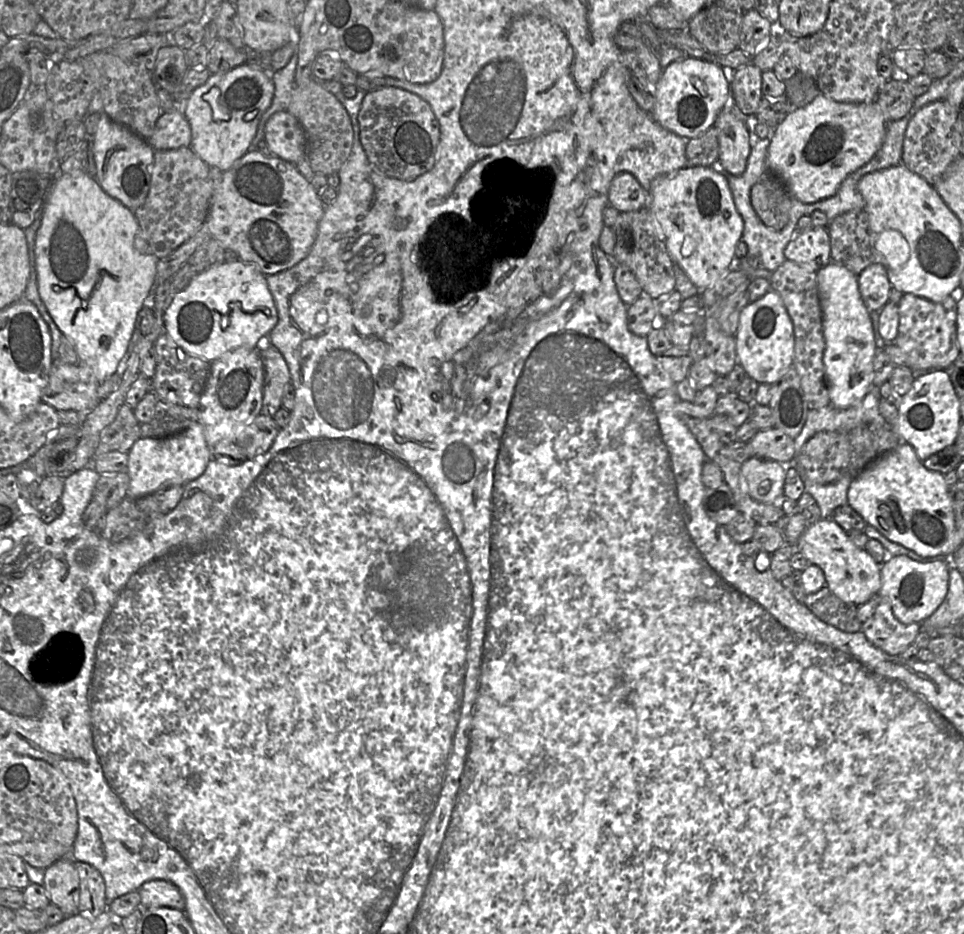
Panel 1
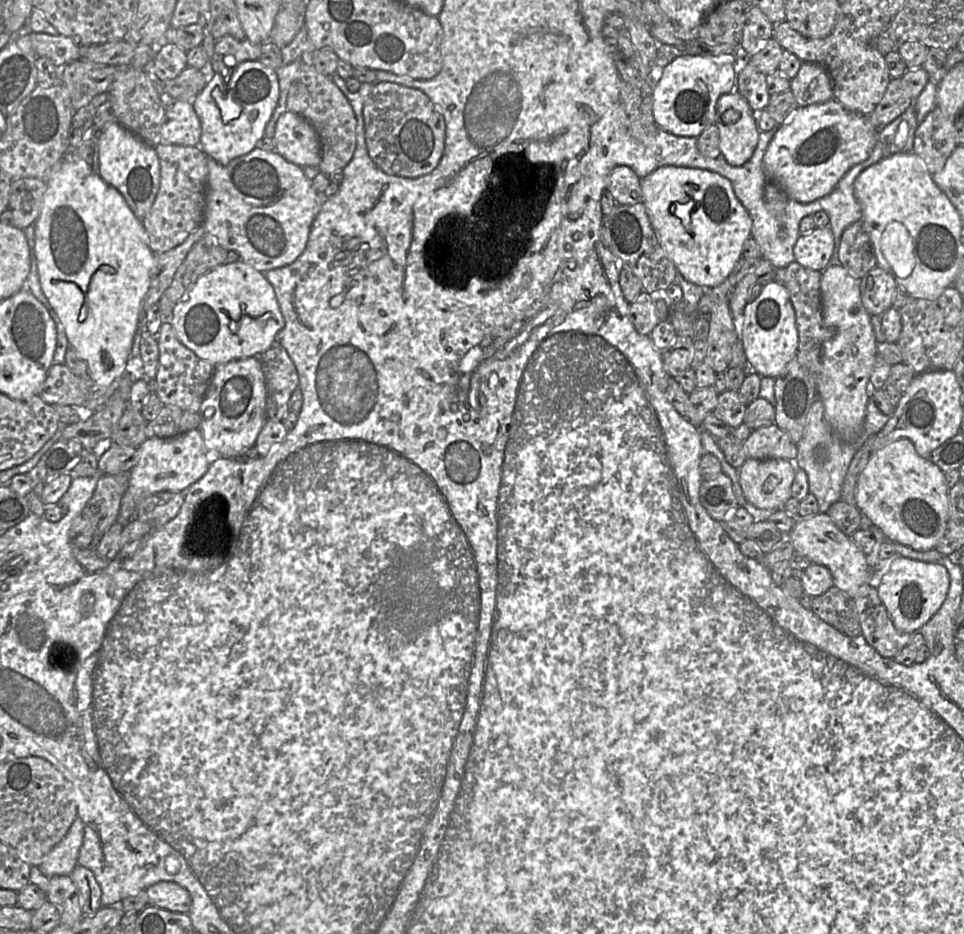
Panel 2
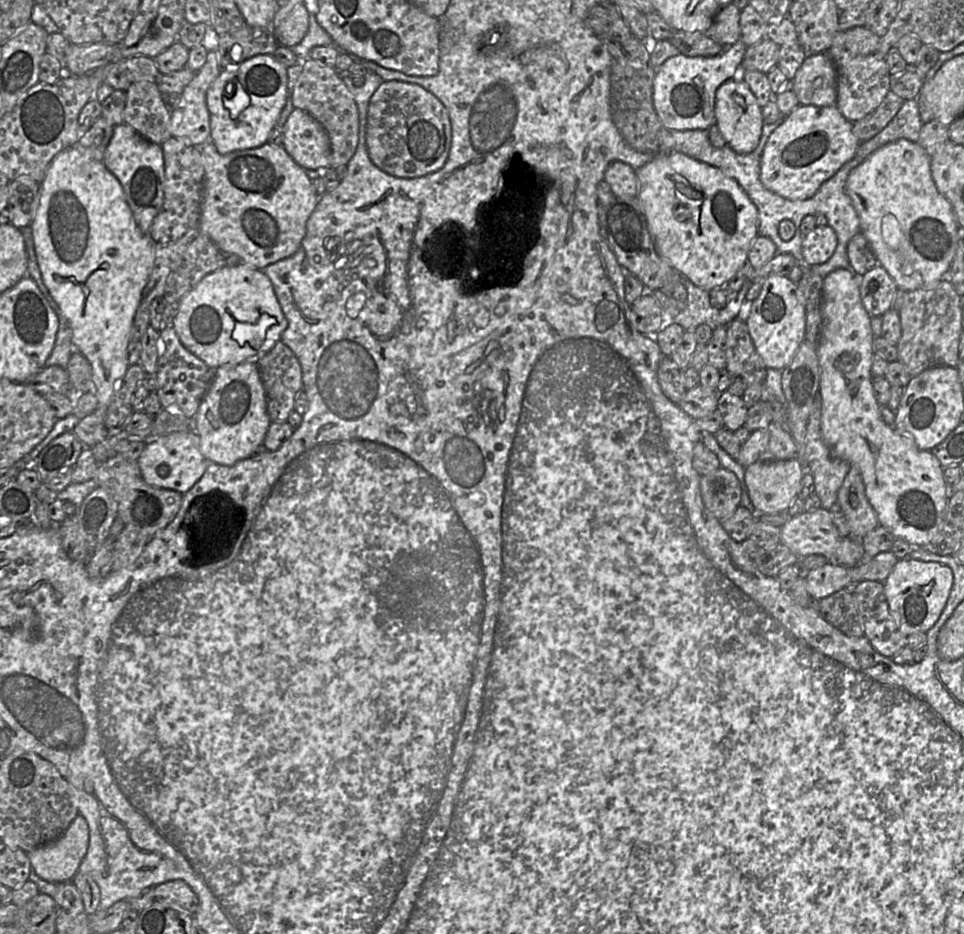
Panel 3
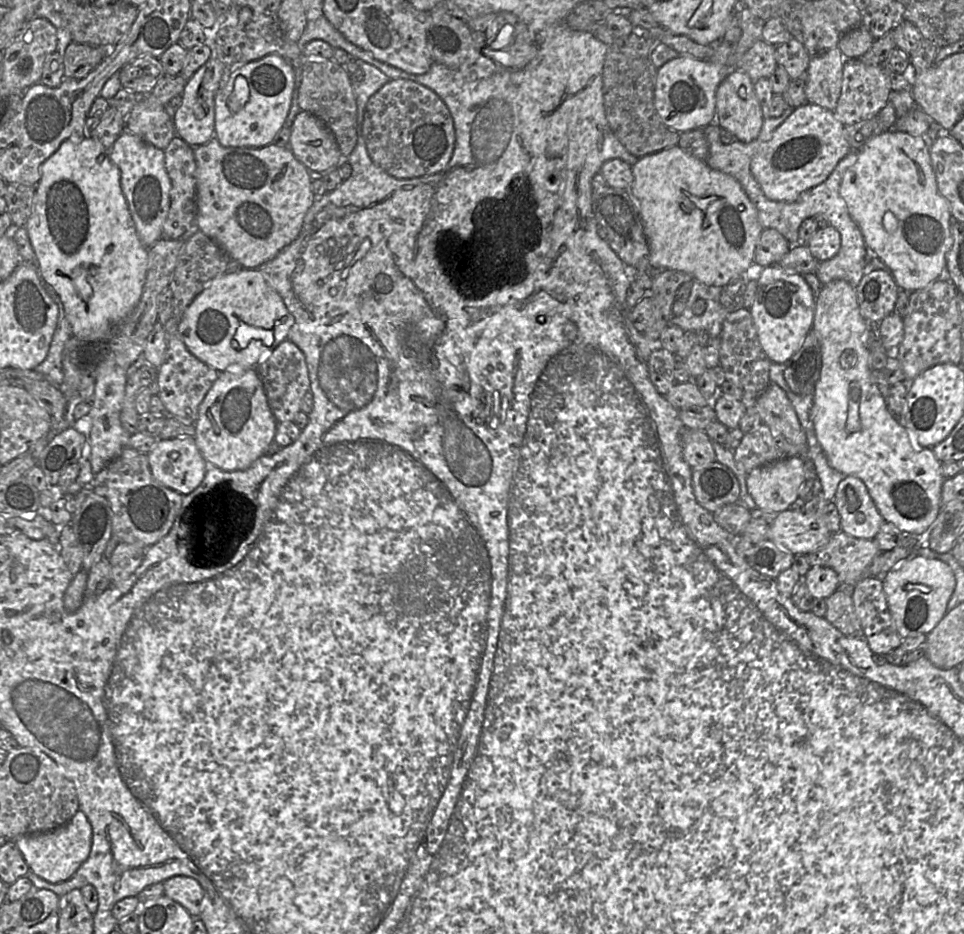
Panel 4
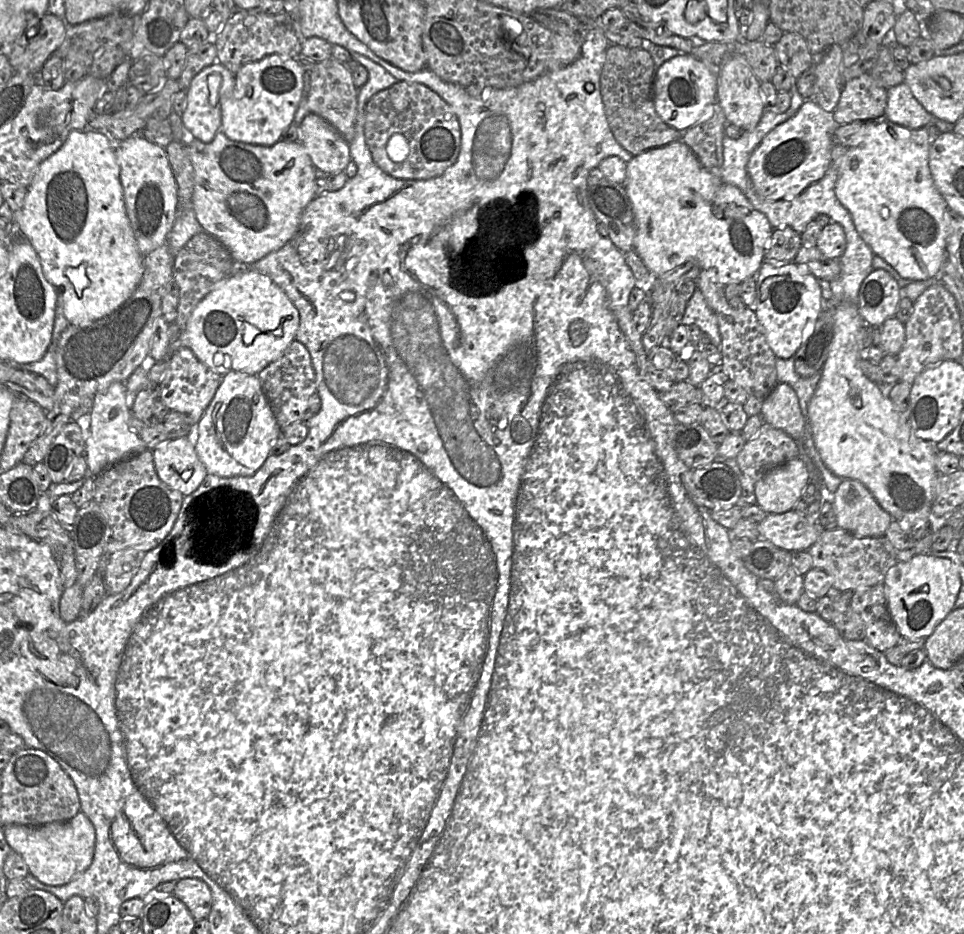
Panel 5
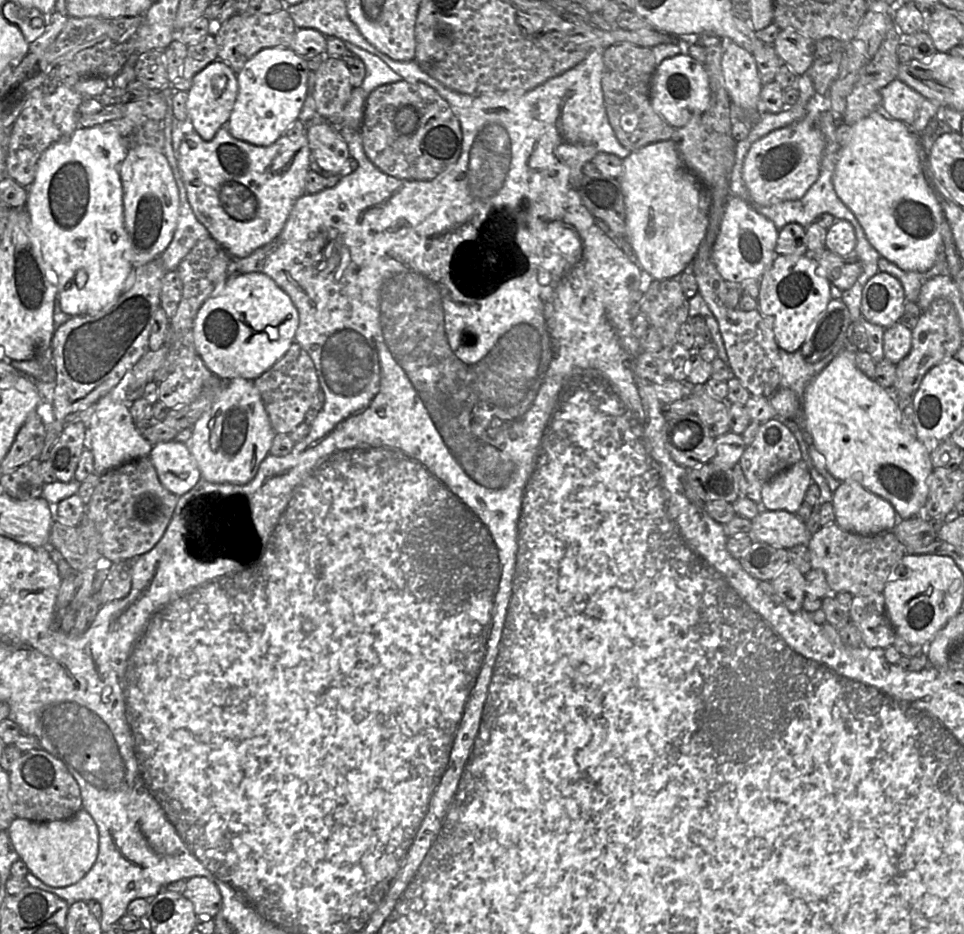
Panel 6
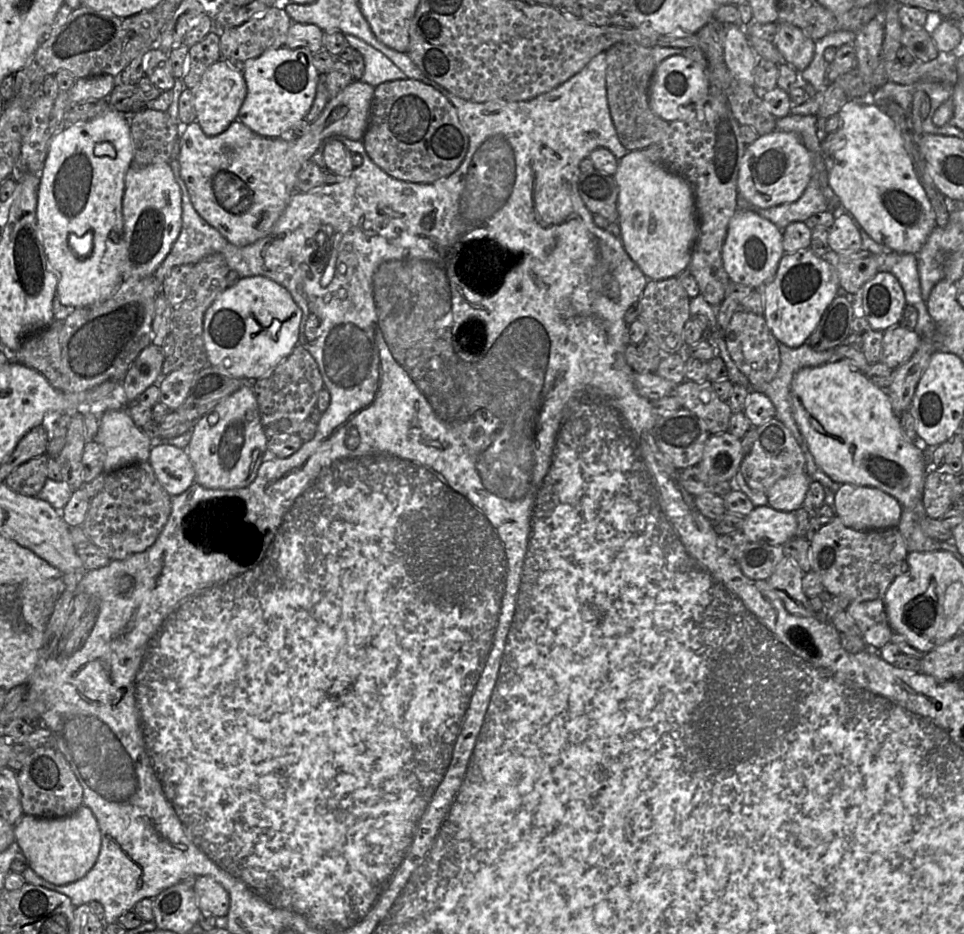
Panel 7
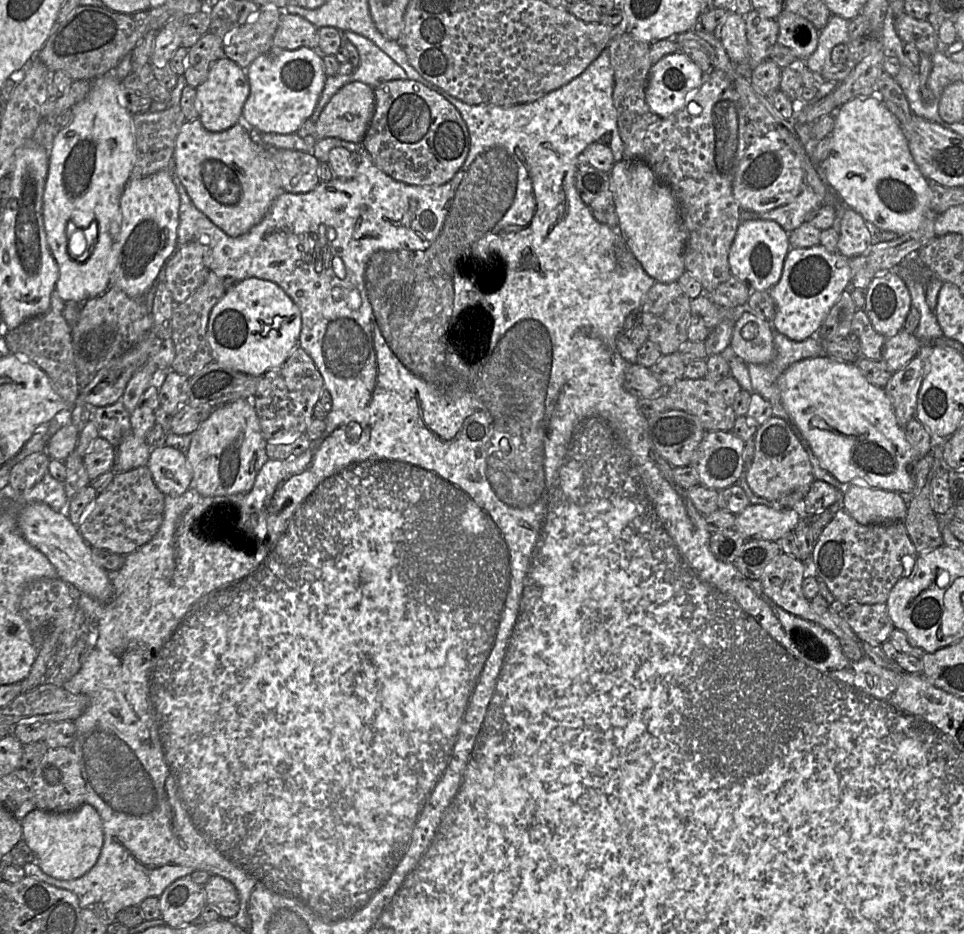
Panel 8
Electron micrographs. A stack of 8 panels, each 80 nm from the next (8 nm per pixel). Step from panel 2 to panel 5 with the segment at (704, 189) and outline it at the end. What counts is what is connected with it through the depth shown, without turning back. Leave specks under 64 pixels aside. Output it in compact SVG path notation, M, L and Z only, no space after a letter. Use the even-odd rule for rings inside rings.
M682 141L633 156L627 162L624 186L635 216L634 250L656 276L671 272L687 262L696 262L702 270L714 269L722 285L742 283L759 271L764 262L765 247L774 230L767 217L753 207L740 189L708 172Z

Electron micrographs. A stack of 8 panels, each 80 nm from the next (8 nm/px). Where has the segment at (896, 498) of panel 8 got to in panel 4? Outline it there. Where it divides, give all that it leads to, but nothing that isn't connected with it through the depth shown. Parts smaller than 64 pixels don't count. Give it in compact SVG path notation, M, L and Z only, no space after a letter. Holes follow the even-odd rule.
M846 476L838 485L833 502L840 515L841 531L860 539L874 539L885 520L875 506L865 484L855 476Z

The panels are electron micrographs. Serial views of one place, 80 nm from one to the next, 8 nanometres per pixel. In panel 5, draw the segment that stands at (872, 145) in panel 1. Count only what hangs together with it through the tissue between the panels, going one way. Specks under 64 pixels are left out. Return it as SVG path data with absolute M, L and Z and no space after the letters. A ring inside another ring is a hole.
M805 100L794 116L768 133L747 163L756 193L763 199L778 201L795 198L826 173L831 161L833 134L839 125L814 100Z

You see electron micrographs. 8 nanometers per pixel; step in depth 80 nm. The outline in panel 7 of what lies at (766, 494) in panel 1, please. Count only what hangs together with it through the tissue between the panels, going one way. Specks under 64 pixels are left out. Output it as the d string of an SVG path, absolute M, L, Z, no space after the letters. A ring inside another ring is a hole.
M795 473L776 481L767 491L768 506L785 512L803 507L811 479L806 473Z

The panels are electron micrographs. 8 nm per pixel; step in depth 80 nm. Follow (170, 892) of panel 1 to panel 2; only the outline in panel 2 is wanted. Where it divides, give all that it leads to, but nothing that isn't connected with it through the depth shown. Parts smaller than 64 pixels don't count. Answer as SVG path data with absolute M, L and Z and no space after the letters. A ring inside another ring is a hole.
M158 882L146 889L149 905L177 913L187 913L191 909L189 892L175 882Z

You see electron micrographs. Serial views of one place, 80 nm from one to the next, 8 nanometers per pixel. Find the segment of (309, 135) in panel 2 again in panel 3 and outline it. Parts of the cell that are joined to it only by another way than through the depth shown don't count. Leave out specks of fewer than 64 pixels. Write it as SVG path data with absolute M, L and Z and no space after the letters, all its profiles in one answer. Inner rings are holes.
M294 108L284 125L282 147L305 170L331 167L331 148L324 128L311 115Z

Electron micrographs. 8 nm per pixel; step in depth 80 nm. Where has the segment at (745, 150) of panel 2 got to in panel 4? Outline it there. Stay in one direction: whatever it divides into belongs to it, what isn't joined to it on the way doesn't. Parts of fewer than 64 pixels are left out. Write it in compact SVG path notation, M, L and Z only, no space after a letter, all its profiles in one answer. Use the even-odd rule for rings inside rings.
M742 70L732 71L718 86L715 93L715 122L731 132L738 141L749 143L761 131L764 115L754 90L754 81Z

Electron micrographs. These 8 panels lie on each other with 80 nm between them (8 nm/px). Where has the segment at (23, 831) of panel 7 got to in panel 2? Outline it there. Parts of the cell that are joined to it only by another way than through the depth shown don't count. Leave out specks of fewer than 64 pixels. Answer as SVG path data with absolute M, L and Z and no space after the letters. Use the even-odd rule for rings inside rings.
M77 816L64 838L45 856L39 870L48 878L71 875L78 864L83 835L83 821Z

